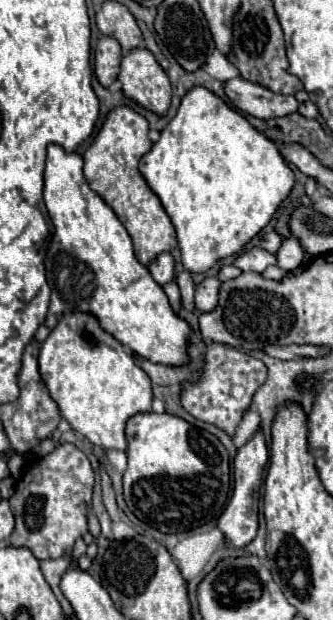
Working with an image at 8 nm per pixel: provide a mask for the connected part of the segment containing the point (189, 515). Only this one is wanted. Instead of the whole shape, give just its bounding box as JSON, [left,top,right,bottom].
[123,413,229,533]

